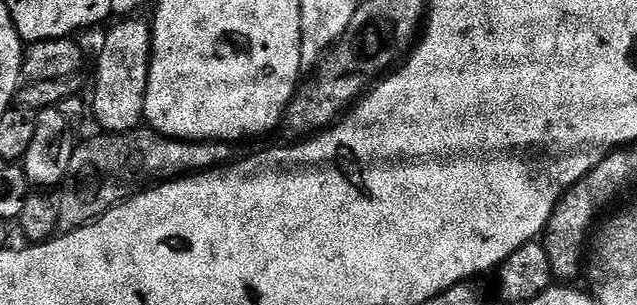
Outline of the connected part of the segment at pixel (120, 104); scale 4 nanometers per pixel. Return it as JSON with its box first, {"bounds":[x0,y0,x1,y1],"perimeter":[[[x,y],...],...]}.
{"bounds":[90,17,152,135],"perimeter":[[[128,17],[107,28],[104,48],[96,59],[96,88],[90,96],[90,111],[93,116],[96,114],[99,130],[104,133],[121,135],[137,130],[145,122],[148,66],[152,64],[152,28],[136,18],[140,17]]]}

